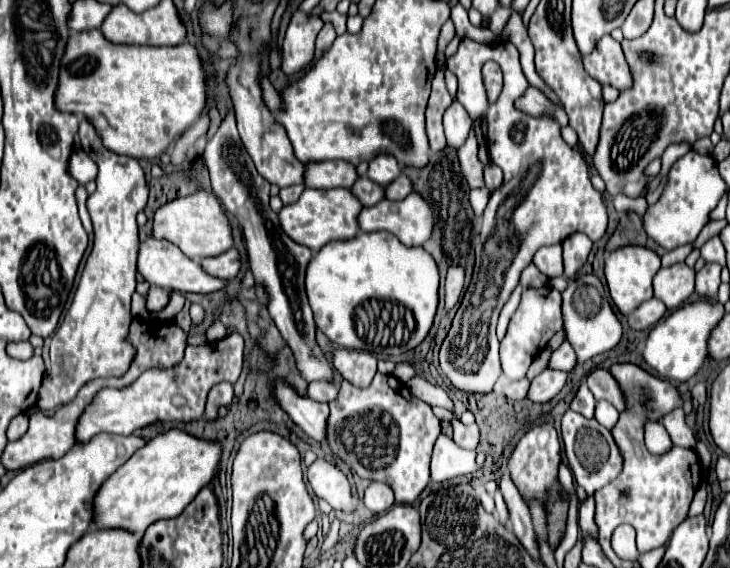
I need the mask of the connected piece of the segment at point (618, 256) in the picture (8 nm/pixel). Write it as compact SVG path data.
M626 245L626 247L620 247L608 255L608 259L604 261L606 285L608 285L614 307L622 315L632 313L640 303L652 299L652 277L656 275L658 269L660 269L660 257L648 247Z

